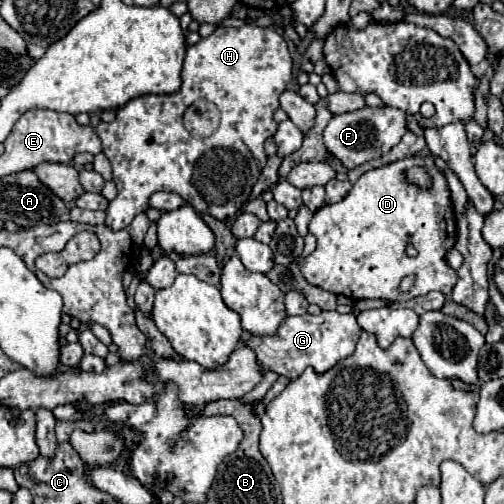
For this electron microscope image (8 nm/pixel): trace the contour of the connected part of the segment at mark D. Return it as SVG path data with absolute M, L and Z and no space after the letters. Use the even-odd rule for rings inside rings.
M411 156L375 170L369 170L357 178L353 184L353 190L337 204L325 204L321 206L311 222L309 222L309 232L317 238L317 248L311 256L303 258L299 262L301 274L305 280L313 286L319 286L323 290L329 290L333 294L343 294L353 300L363 300L363 298L381 298L389 302L407 302L415 296L425 296L433 290L449 296L455 282L457 282L457 272L449 268L445 254L449 248L455 246L457 238L457 222L451 206L451 192L447 186L445 176L433 166L433 156ZM419 166L423 168L429 178L431 178L431 188L421 188L413 182L407 180L407 170ZM413 244L417 248L417 256L409 258L405 254L405 246ZM415 274L415 286L407 292L399 292L399 282L401 278Z

